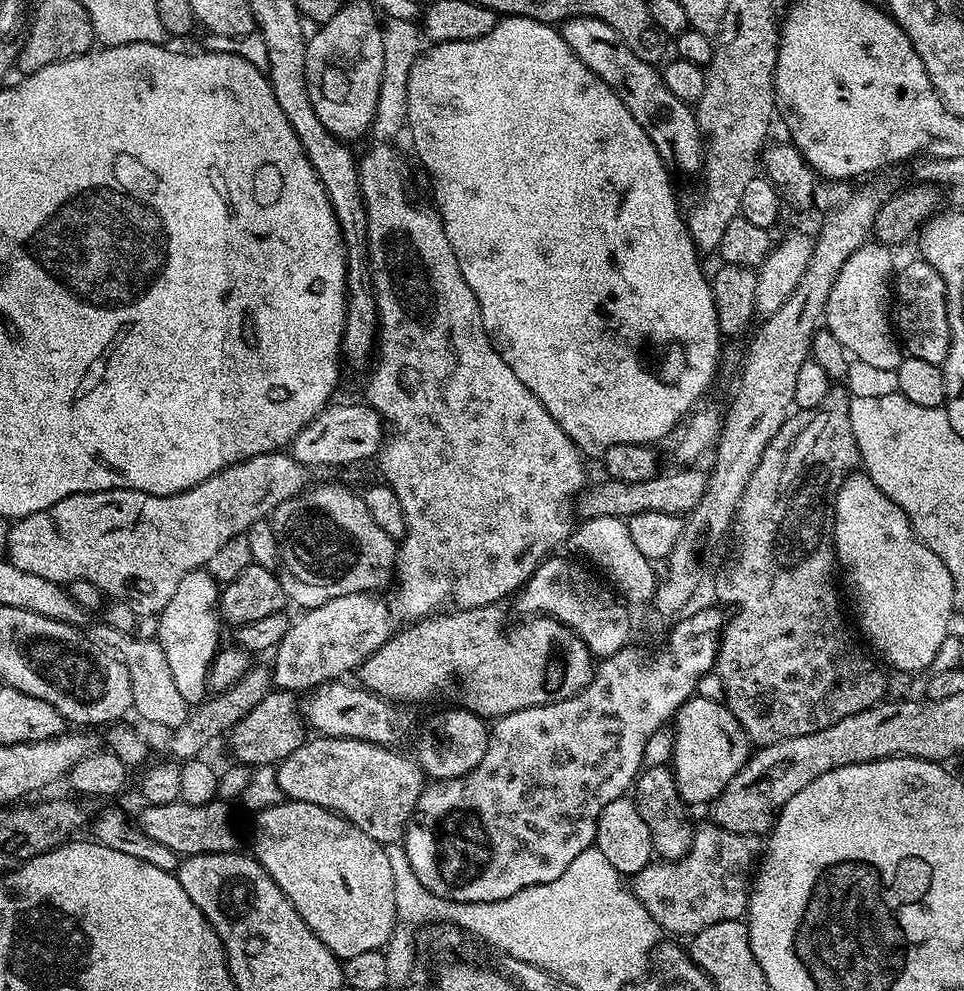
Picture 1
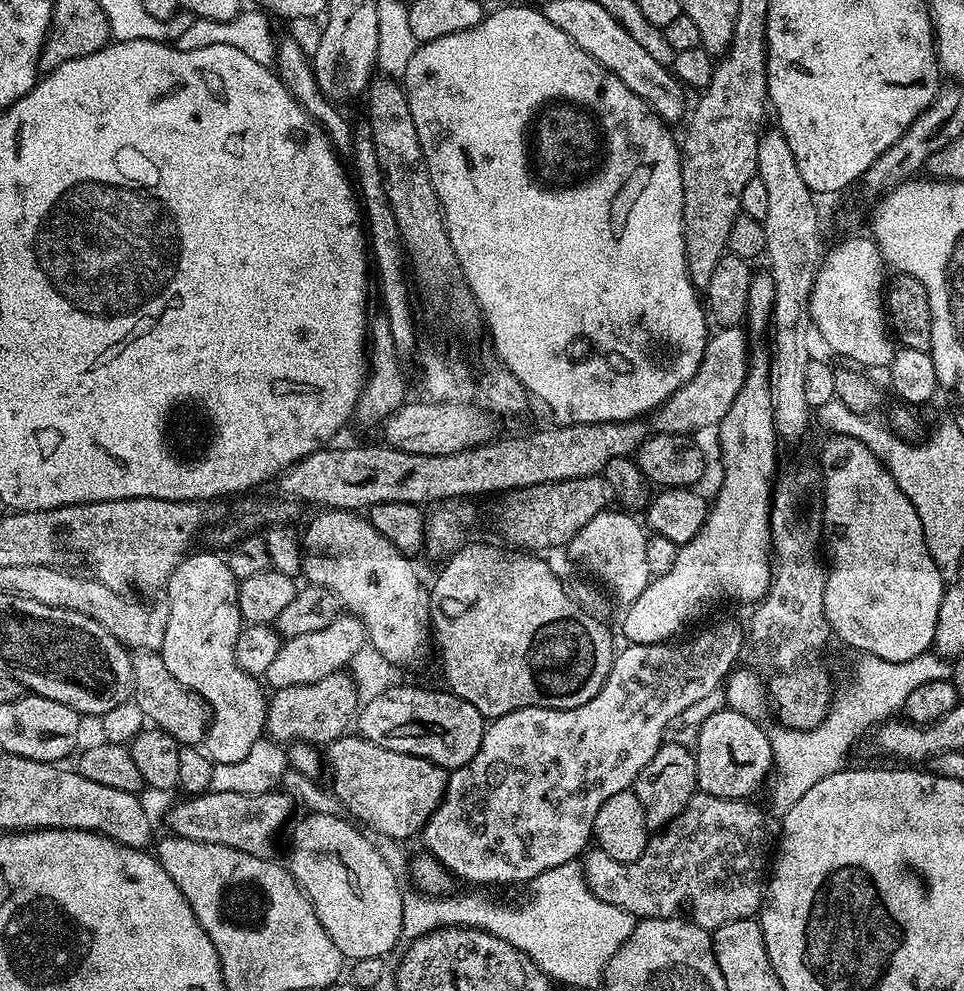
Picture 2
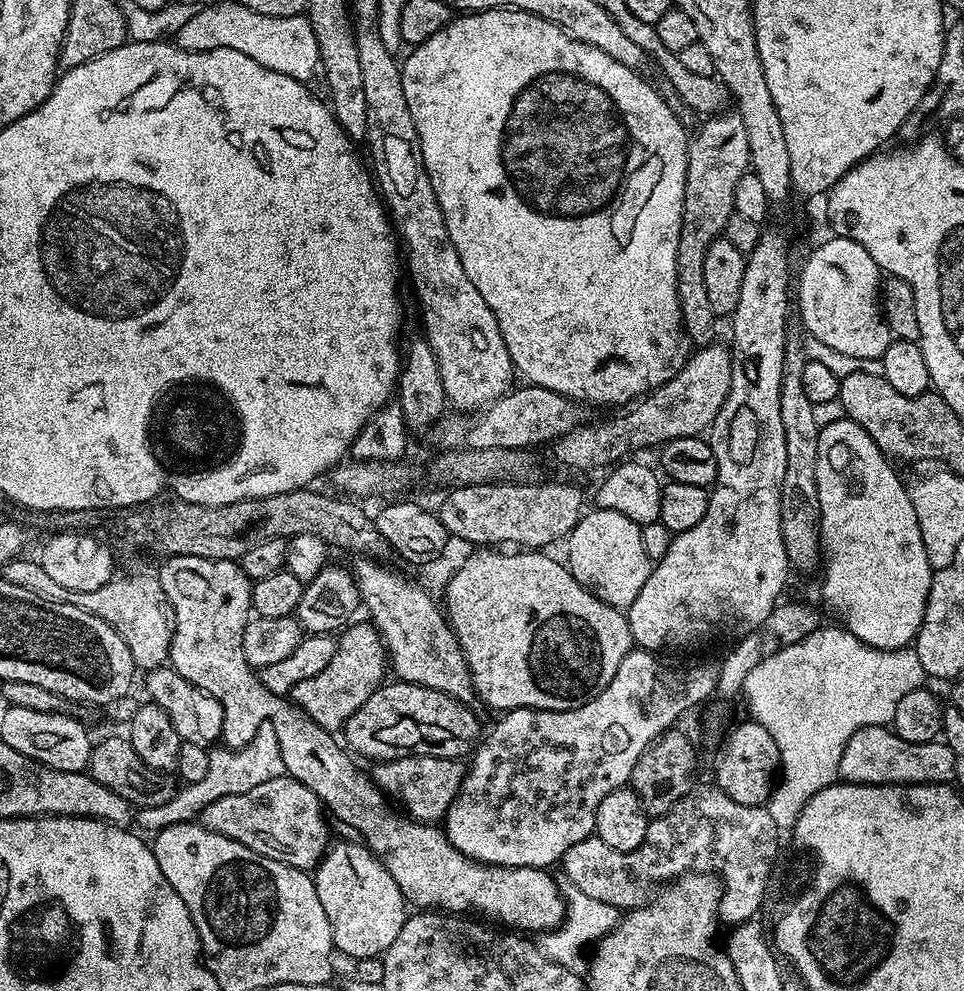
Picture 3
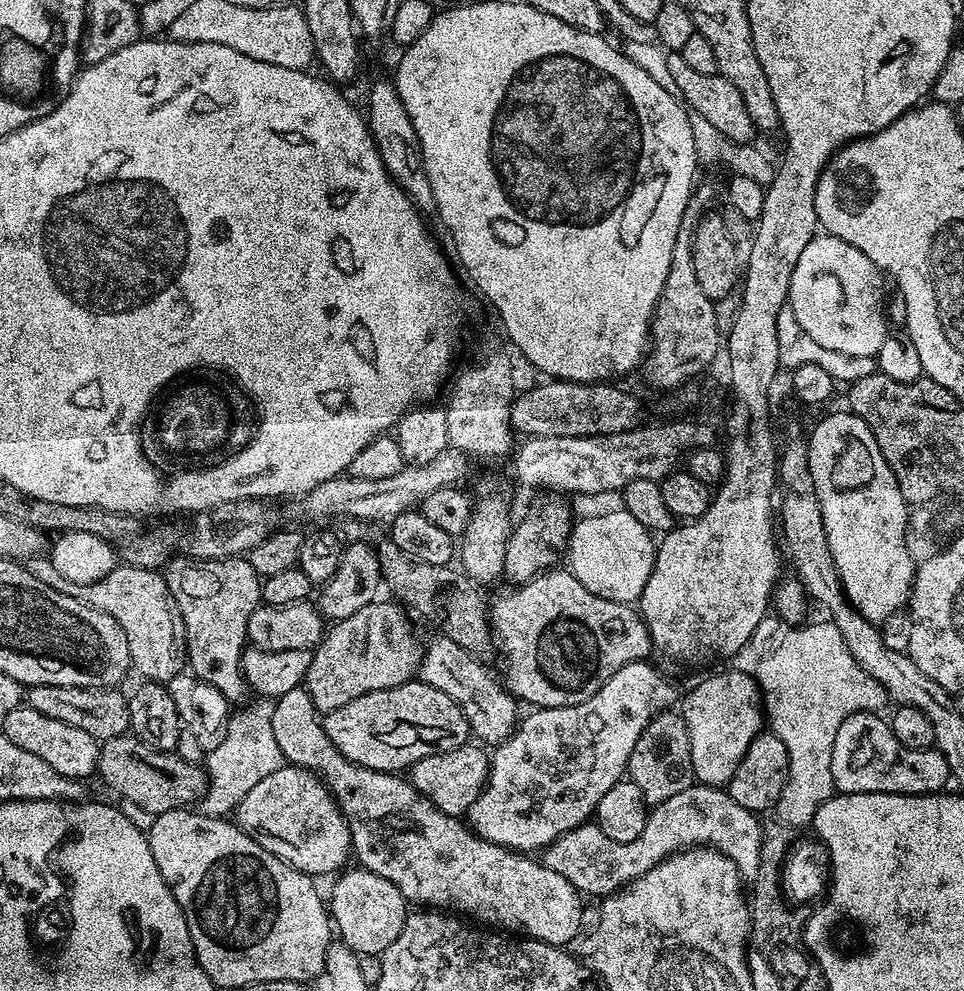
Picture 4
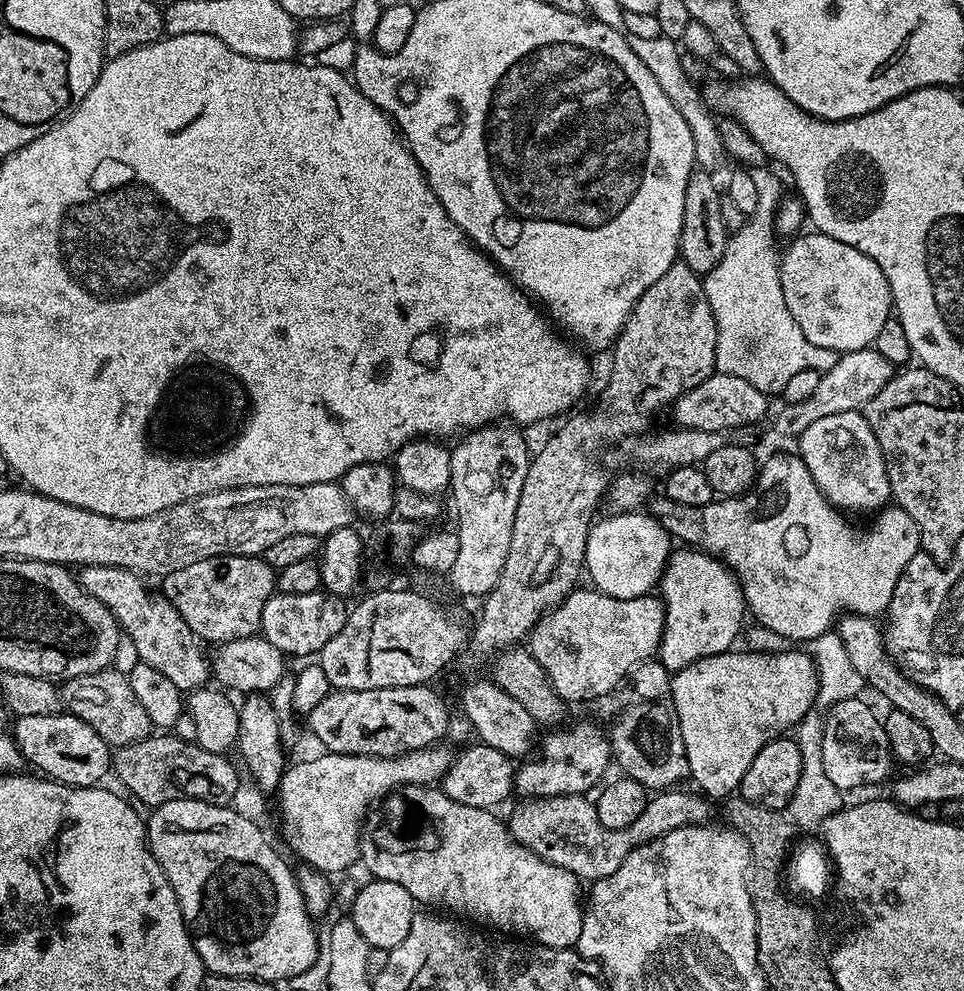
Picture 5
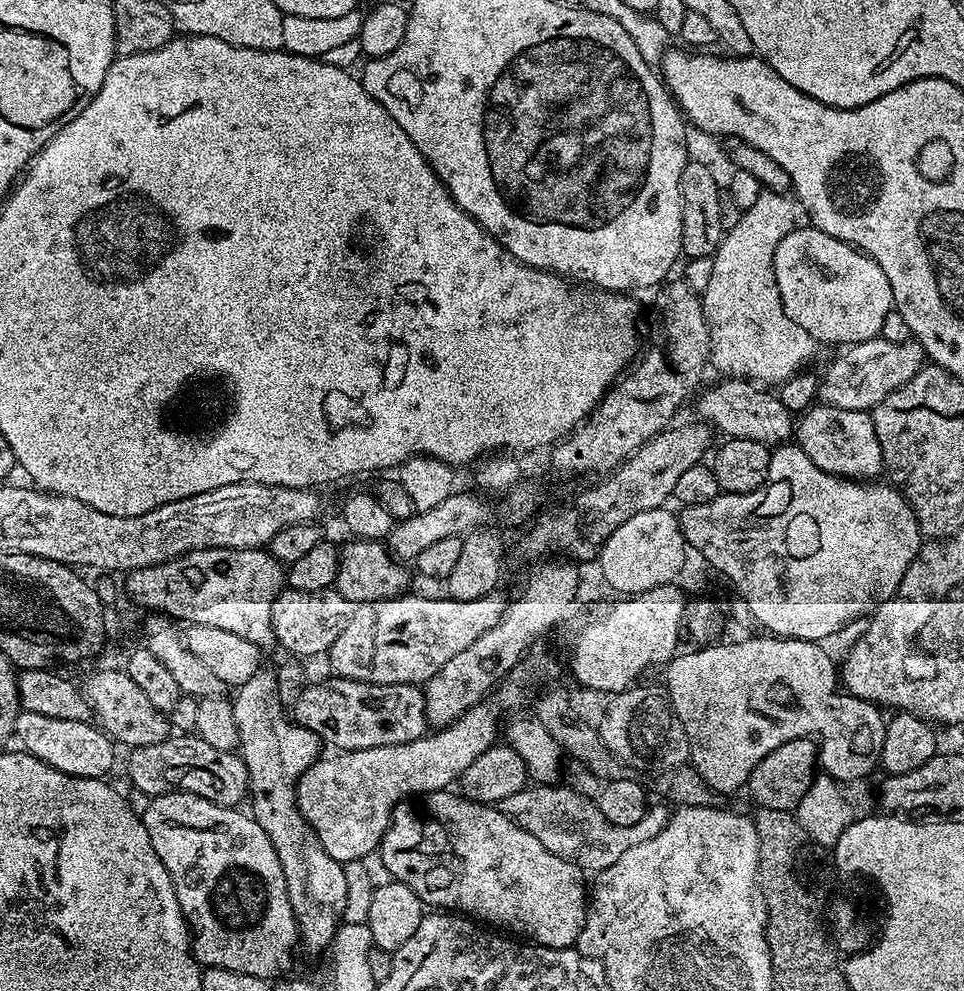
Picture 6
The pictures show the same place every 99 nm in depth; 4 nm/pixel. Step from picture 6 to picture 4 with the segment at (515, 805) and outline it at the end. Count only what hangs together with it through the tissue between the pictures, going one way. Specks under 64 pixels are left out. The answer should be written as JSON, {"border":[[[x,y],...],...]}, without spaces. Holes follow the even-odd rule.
{"border":[[[693,783],[691,788],[682,790],[682,794],[674,794],[674,798],[666,798],[666,802],[655,805],[649,811],[646,826],[642,826],[642,834],[634,838],[634,842],[614,842],[602,834],[602,830],[594,822],[585,822],[578,827],[564,832],[555,842],[543,849],[542,862],[554,874],[562,874],[570,886],[574,886],[577,892],[585,897],[597,896],[603,898],[613,895],[646,874],[656,865],[667,860],[668,857],[676,855],[685,850],[696,850],[703,846],[705,849],[718,852],[730,860],[737,872],[745,881],[751,882],[756,879],[760,855],[762,854],[762,842],[764,841],[764,830],[757,813],[746,810],[730,798],[730,794],[724,788],[711,788],[708,784]]]}

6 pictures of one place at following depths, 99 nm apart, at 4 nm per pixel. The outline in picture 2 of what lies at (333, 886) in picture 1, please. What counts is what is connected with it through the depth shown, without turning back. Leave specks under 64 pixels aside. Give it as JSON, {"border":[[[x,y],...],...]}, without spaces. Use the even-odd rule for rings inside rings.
{"border":[[[324,813],[302,816],[296,825],[291,825],[296,849],[286,859],[286,867],[308,895],[330,942],[349,961],[387,957],[387,952],[402,940],[404,930],[404,892],[396,881],[397,873],[386,866],[379,847],[372,845],[355,823]]]}

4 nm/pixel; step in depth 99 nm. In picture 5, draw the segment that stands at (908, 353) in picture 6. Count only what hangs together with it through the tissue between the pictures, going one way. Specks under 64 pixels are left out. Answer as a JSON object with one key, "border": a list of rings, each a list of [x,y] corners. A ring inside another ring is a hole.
{"border":[[[869,346],[862,350],[845,352],[840,355],[838,362],[830,366],[830,370],[820,373],[820,381],[814,394],[797,404],[784,404],[776,416],[776,432],[780,436],[799,438],[806,426],[818,422],[818,418],[827,418],[830,414],[855,412],[863,409],[892,380],[894,365],[876,352],[875,347]]]}

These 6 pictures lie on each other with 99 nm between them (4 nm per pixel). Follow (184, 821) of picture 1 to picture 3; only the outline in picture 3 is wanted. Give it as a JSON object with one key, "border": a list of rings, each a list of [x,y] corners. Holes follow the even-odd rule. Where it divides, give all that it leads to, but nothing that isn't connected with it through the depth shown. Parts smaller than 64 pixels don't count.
{"border":[[[283,774],[272,777],[269,781],[262,782],[260,786],[247,790],[245,793],[218,798],[217,801],[210,802],[204,808],[204,811],[199,814],[198,820],[204,827],[223,836],[234,838],[238,842],[242,842],[242,846],[246,846],[255,852],[265,851],[265,840],[272,847],[269,848],[270,854],[275,860],[280,860],[283,864],[289,864],[295,868],[312,870],[320,863],[330,844],[328,824],[324,821],[324,816],[326,817],[326,809],[319,798],[309,788],[302,786],[302,782],[298,782],[292,776]]]}

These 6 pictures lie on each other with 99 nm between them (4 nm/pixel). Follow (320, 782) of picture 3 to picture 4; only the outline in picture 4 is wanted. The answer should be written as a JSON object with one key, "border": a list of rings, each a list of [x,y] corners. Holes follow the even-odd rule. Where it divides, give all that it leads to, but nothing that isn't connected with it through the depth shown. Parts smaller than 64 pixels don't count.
{"border":[[[301,686],[289,690],[288,693],[275,697],[274,701],[272,724],[277,750],[289,765],[306,768],[323,779],[336,799],[336,805],[344,813],[348,833],[352,836],[351,851],[360,859],[357,861],[368,871],[398,886],[405,901],[413,905],[416,903],[416,906],[427,906],[432,910],[451,910],[456,914],[469,912],[473,921],[485,920],[488,923],[485,925],[557,946],[568,946],[576,935],[581,935],[580,919],[584,916],[584,908],[580,905],[582,896],[574,886],[570,886],[570,882],[566,882],[566,878],[562,878],[562,874],[554,874],[554,870],[531,855],[513,852],[510,848],[483,840],[461,817],[438,810],[438,806],[431,804],[427,796],[412,785],[411,779],[404,777],[403,780],[403,775],[394,772],[361,768],[354,761],[347,760],[324,733],[321,717],[307,688]]]}

